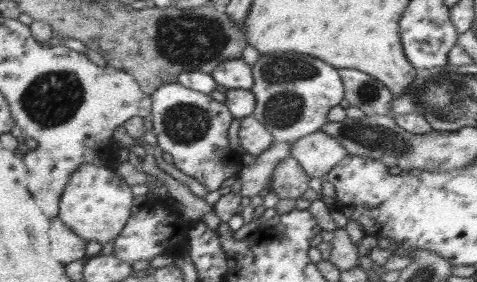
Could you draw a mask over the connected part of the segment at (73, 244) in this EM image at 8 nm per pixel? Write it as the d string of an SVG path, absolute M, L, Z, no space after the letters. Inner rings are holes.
M58 216L51 218L48 235L50 251L57 262L65 265L86 258L86 240L77 236Z

